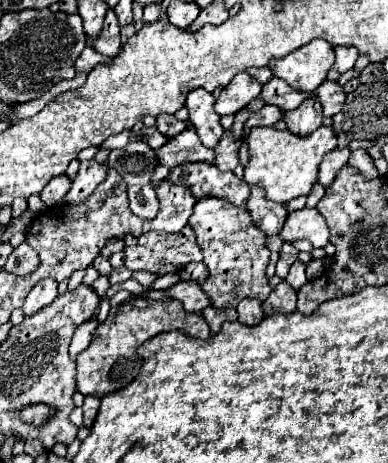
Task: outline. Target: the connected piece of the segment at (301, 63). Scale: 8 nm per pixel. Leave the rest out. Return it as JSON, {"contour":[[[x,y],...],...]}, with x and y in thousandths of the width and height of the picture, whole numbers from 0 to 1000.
{"contour":[[[807,86],[760,112],[693,134],[704,160],[765,194],[812,199],[863,138],[858,99],[838,86]]]}

